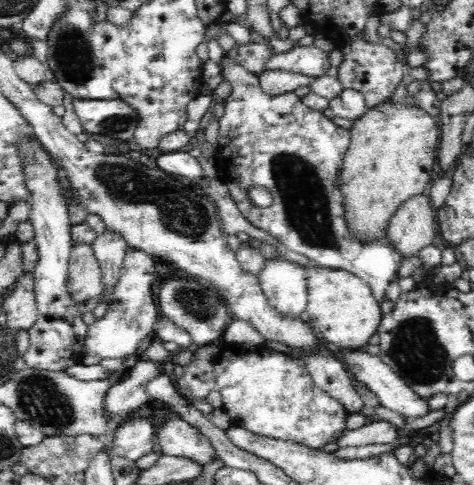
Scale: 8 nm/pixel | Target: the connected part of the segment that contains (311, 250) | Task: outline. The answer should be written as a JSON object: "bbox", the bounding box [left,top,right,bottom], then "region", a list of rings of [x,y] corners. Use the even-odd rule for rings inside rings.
{"bbox":[217,54,401,305],"region":[[[225,54],[221,58],[220,67],[220,79],[231,84],[232,93],[227,97],[224,113],[219,119],[217,177],[229,188],[229,194],[236,201],[243,217],[283,248],[313,259],[319,267],[337,268],[357,275],[369,284],[373,290],[374,301],[380,305],[385,299],[385,287],[395,279],[401,253],[392,246],[386,235],[373,239],[358,239],[347,220],[339,179],[342,161],[349,149],[350,129],[337,126],[323,111],[305,106],[293,92],[283,92],[282,95],[275,96],[265,93],[261,88],[259,76],[243,68],[237,58],[231,59]],[[251,185],[264,187],[271,193],[273,199],[269,207],[257,207],[251,203]]]}

